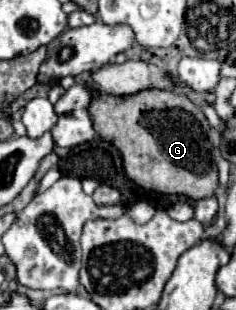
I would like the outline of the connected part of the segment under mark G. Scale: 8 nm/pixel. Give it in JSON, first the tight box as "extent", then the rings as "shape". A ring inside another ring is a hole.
{"extent":[89,89,219,201],"shape":[[[145,89],[125,97],[95,91],[89,115],[101,139],[121,151],[127,177],[139,187],[163,195],[185,195],[195,201],[215,195],[219,181],[209,141],[211,125],[185,95],[169,89]]]}

